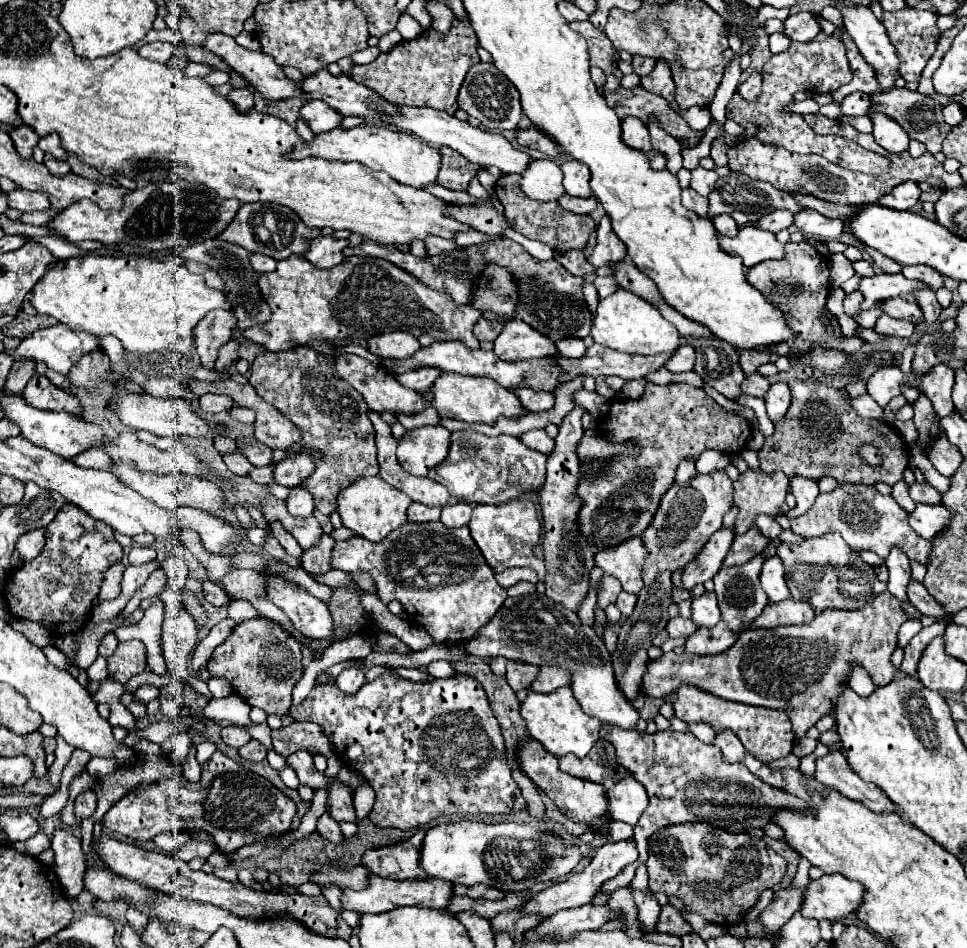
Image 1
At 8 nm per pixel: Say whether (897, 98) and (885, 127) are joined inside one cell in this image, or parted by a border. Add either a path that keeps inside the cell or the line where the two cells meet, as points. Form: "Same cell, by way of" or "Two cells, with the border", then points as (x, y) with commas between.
Two cells, with the border (870, 114), (883, 113), (885, 116), (890, 117), (890, 119), (896, 121), (904, 129), (911, 140)

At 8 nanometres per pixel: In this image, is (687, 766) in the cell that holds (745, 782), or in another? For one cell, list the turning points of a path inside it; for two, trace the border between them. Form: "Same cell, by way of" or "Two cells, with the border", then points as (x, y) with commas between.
Same cell, by way of (718, 774)

